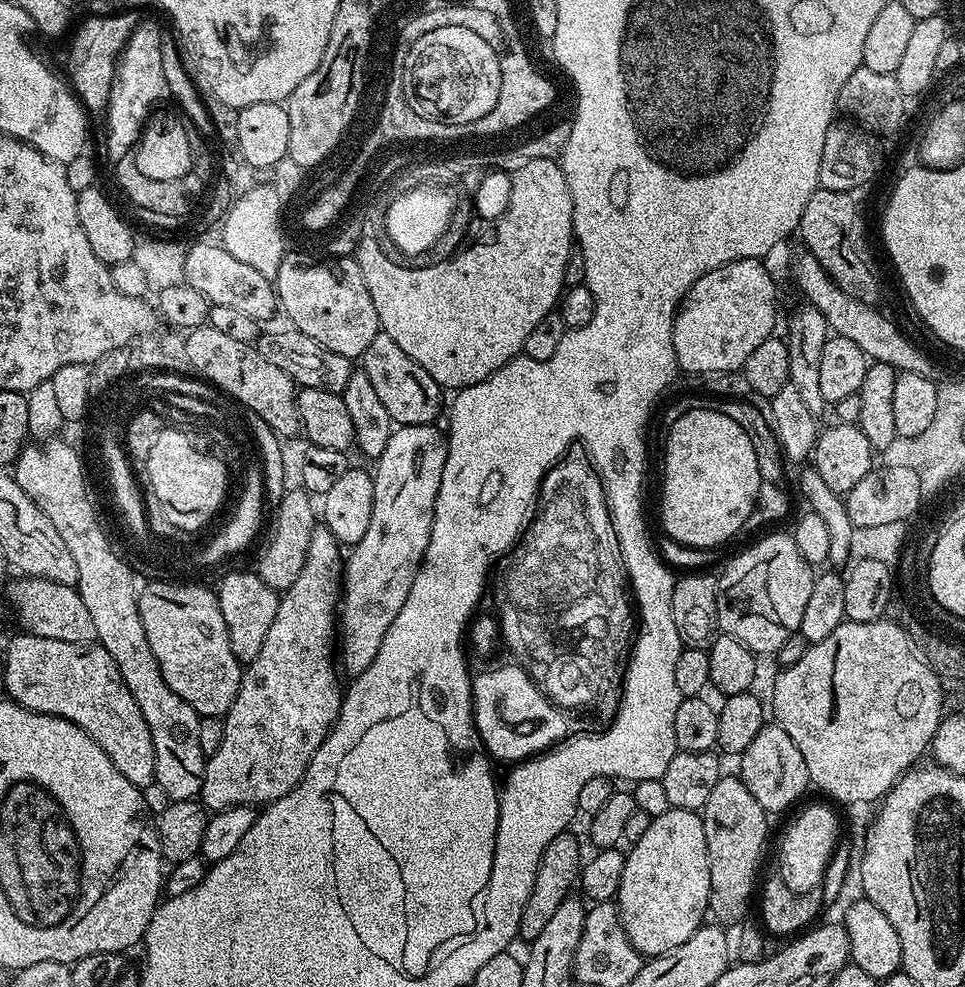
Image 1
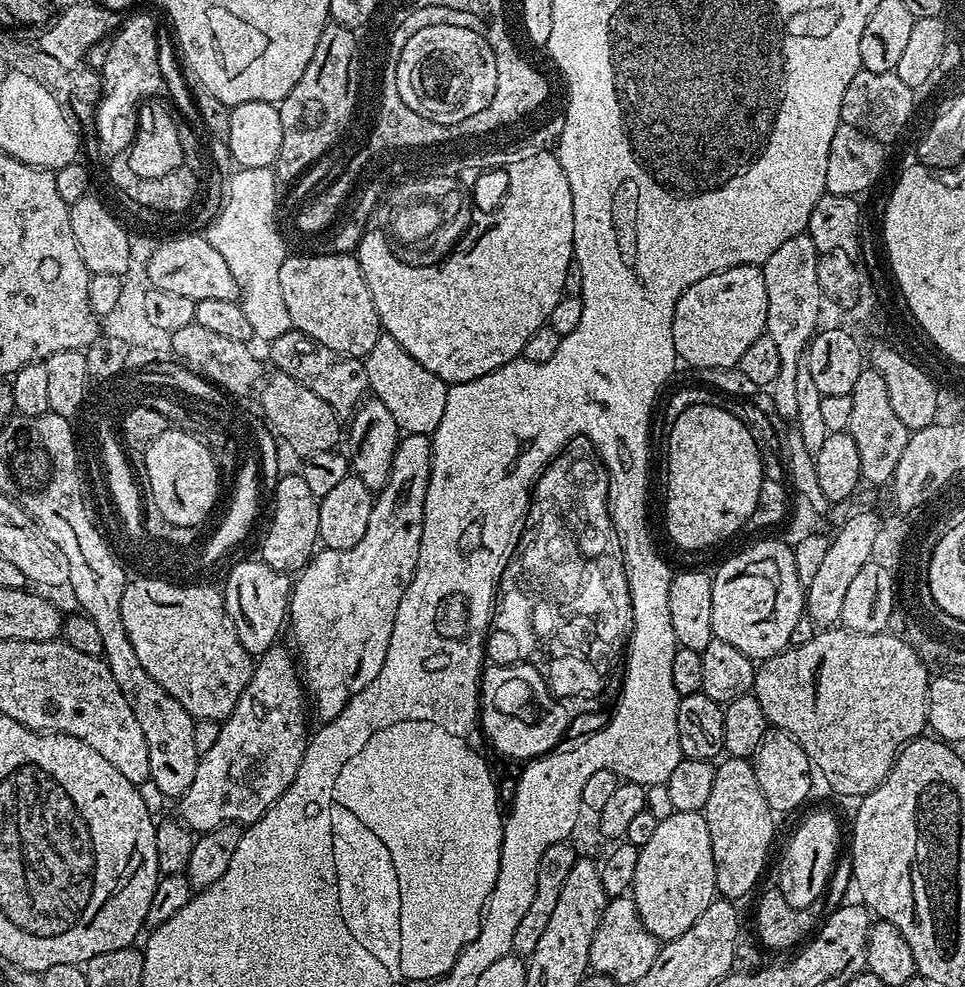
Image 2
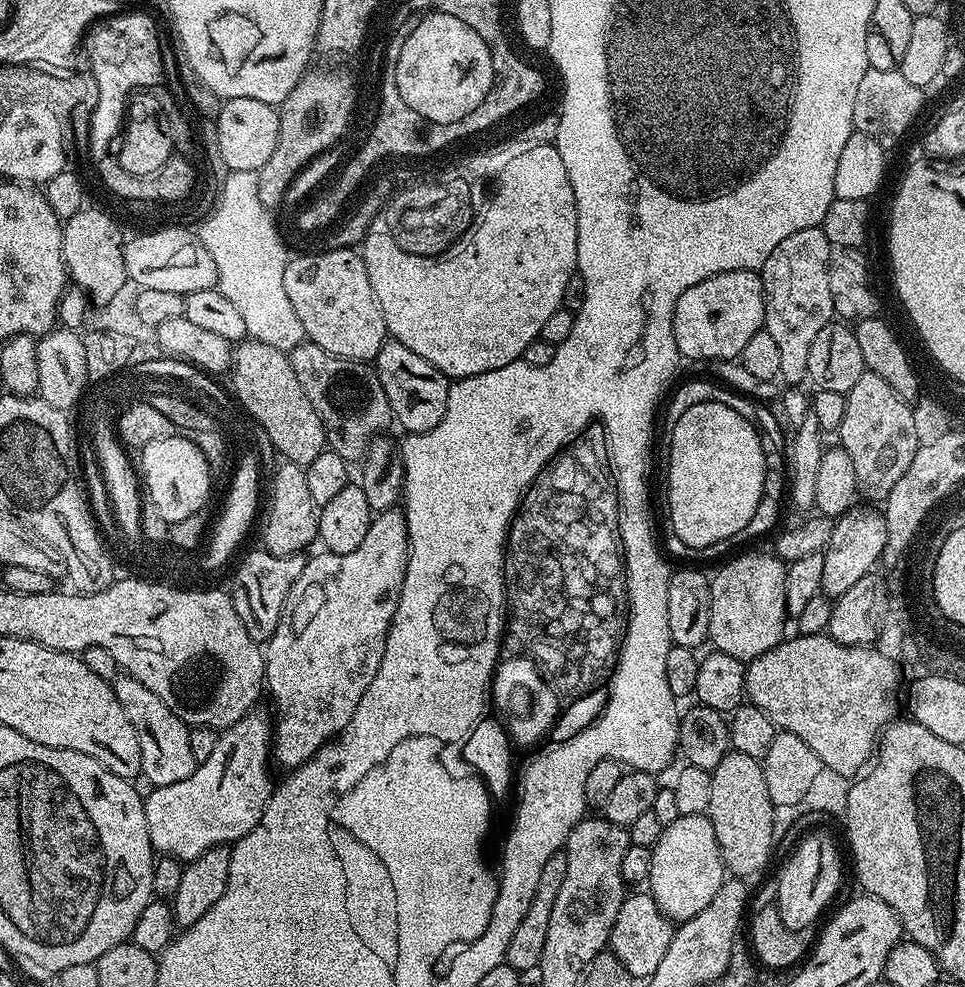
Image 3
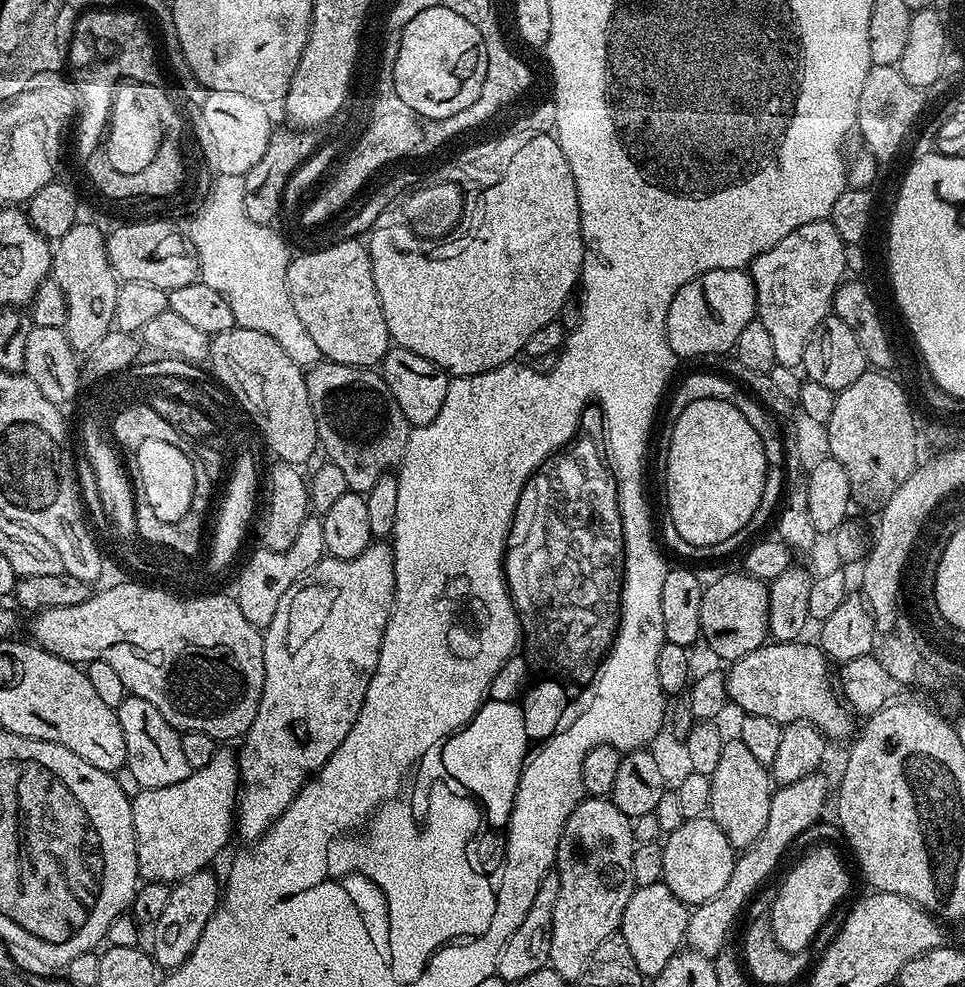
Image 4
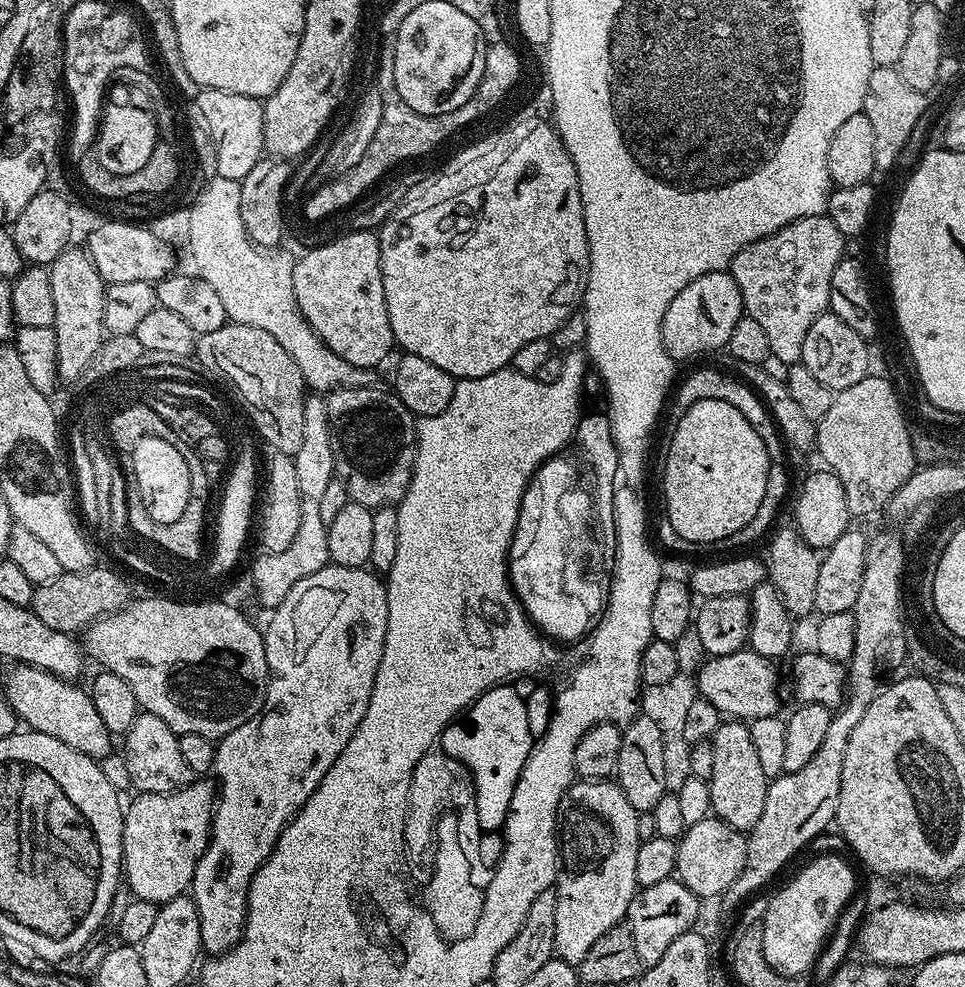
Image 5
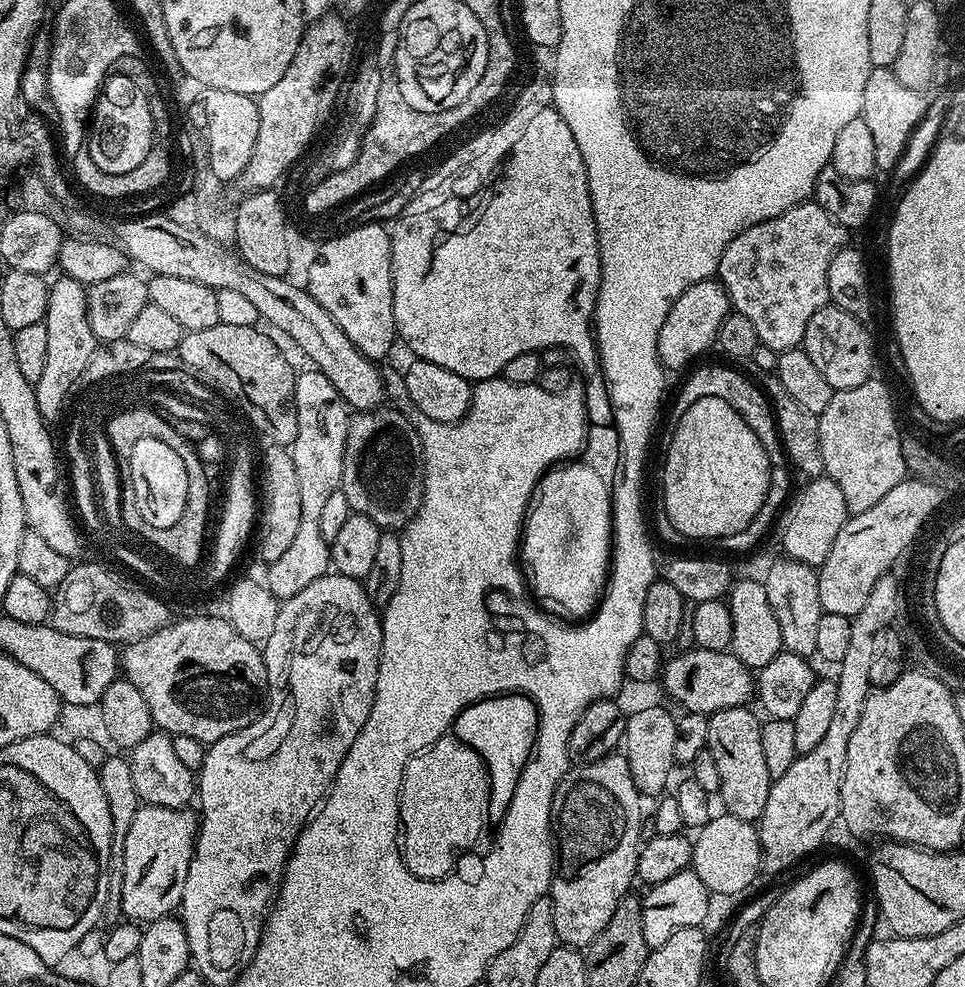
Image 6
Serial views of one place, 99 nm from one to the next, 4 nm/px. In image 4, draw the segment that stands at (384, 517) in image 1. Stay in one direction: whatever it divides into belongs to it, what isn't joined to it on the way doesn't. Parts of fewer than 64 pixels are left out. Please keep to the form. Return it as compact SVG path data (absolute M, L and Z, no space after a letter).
M373 542L353 560L319 560L294 586L290 586L290 590L286 590L286 594L282 594L274 618L262 632L264 689L258 702L258 714L242 737L244 745L238 748L240 798L234 824L239 835L241 832L248 842L263 836L264 831L284 813L286 806L294 802L300 787L319 772L330 754L342 746L342 738L350 734L362 710L366 686L370 686L370 678L378 666L395 593L392 549L387 543Z

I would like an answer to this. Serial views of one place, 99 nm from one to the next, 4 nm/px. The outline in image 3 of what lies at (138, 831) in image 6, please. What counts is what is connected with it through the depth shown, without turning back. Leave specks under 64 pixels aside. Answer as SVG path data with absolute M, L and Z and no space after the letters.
M261 710L247 712L234 726L223 729L218 738L218 746L210 753L206 762L196 765L190 778L162 786L144 800L146 810L146 830L150 830L150 842L161 857L187 862L206 854L206 850L221 846L231 846L241 840L258 822L264 813L266 802L272 796L274 779L268 773L268 760L274 756L274 720Z

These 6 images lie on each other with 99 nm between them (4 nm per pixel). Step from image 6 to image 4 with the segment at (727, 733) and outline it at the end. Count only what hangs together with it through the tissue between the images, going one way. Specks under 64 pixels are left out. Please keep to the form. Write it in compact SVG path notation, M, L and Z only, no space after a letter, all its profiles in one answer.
M738 738L725 739L718 770L711 776L710 819L726 834L732 847L743 850L751 847L766 830L766 818L770 818L770 802L774 781L769 769Z

